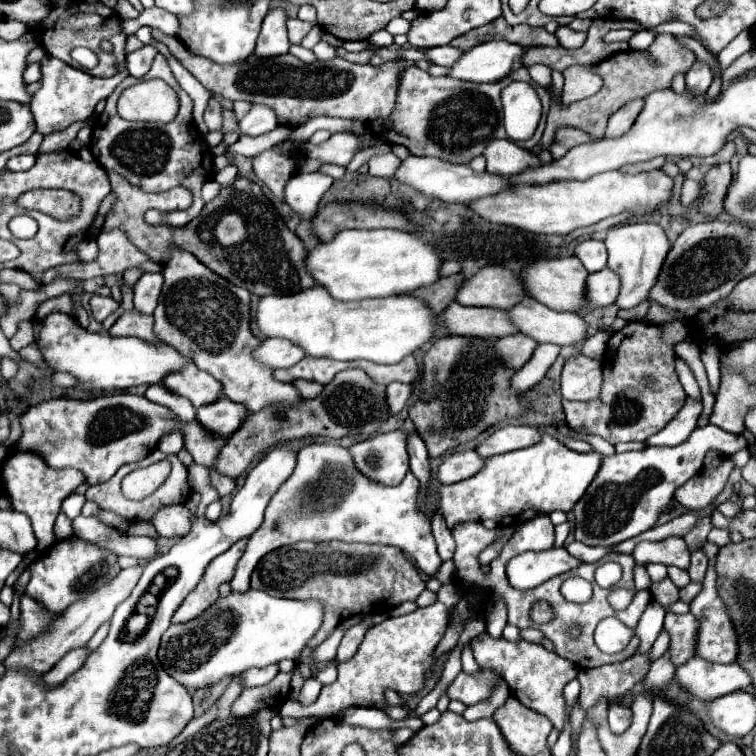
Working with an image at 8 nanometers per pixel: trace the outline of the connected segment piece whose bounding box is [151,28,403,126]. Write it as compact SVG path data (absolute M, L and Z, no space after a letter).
M151 28L151 36L155 42L167 46L167 50L213 94L223 96L227 100L245 100L265 104L275 110L277 122L283 126L299 126L307 122L307 118L325 114L347 120L367 122L373 118L387 118L395 106L395 94L399 86L399 72L403 68L403 60L385 62L381 66L371 64L353 64L343 58L333 58L327 62L303 64L291 54L275 56L275 58L257 58L249 56L245 62L219 66L203 56L191 54L175 36L167 36L157 28Z

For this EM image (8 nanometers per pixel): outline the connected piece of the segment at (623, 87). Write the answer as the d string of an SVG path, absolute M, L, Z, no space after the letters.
M659 34L655 38L655 42L647 48L649 56L653 62L647 60L647 56L643 52L617 52L613 56L609 56L607 60L599 62L595 66L595 72L603 78L603 88L581 102L573 102L569 106L563 104L554 98L553 86L548 88L551 95L551 106L546 117L546 126L541 138L541 144L545 148L549 148L553 144L553 138L557 134L559 128L581 128L581 130L591 130L591 136L595 138L603 138L605 136L605 128L607 128L607 118L617 112L625 102L633 100L633 98L645 98L649 96L653 90L663 90L663 88L671 88L671 82L677 74L685 74L687 68L691 68L691 64L695 62L695 54L691 50L685 50L685 46L681 46L677 42L677 38L673 34Z

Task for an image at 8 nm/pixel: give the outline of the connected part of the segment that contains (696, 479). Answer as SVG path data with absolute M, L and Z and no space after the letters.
M727 456L717 468L703 468L699 474L695 474L691 480L675 490L675 500L687 510L705 510L725 488L733 468L735 464Z

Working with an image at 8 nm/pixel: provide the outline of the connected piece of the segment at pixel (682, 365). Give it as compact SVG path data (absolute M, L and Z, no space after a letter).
M677 358L677 360L675 360L675 372L677 372L679 382L681 382L681 386L685 388L687 396L697 396L697 398L699 398L699 384L697 384L691 368L687 366L687 362L685 362L683 358Z

